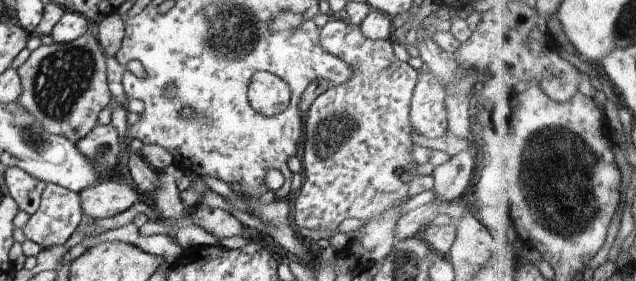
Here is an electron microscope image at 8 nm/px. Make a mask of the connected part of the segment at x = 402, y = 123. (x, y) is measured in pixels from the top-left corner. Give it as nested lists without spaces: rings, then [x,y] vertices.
[[[334,16],[330,21],[321,28],[320,44],[330,54],[339,58],[342,62],[345,62],[349,66],[350,78],[344,79],[340,83],[332,83],[326,92],[323,92],[320,96],[315,98],[313,104],[311,104],[309,111],[307,112],[307,122],[305,122],[305,150],[303,150],[303,175],[305,176],[305,184],[302,184],[301,189],[296,195],[291,197],[292,202],[292,222],[295,229],[298,227],[306,229],[320,229],[335,231],[341,222],[347,218],[356,218],[362,221],[367,221],[371,218],[376,218],[385,210],[391,209],[393,206],[401,204],[401,202],[412,199],[416,195],[422,194],[424,191],[428,191],[434,188],[434,179],[432,176],[417,176],[410,183],[405,184],[401,181],[401,175],[404,172],[414,173],[418,165],[412,158],[411,151],[417,145],[411,142],[411,134],[418,134],[412,130],[409,121],[409,110],[416,83],[418,82],[418,71],[415,71],[407,62],[400,62],[394,56],[394,41],[388,40],[370,40],[365,39],[363,32],[361,32],[361,26],[353,24],[353,22],[347,23]]]

